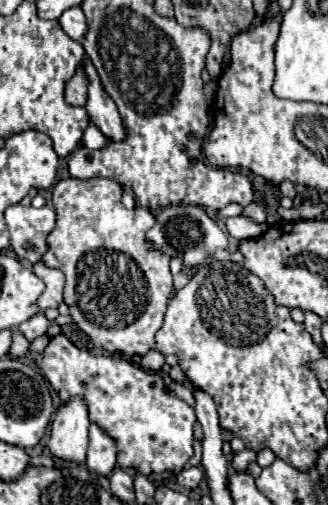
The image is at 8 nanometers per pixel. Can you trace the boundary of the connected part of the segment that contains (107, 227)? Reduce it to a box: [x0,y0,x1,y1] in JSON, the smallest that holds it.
[42,178,174,356]

